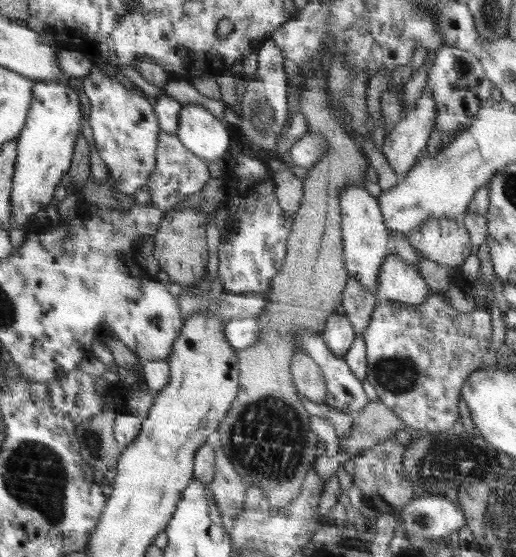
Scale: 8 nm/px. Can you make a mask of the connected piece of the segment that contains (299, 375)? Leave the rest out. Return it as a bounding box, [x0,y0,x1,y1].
[290,350,327,404]

